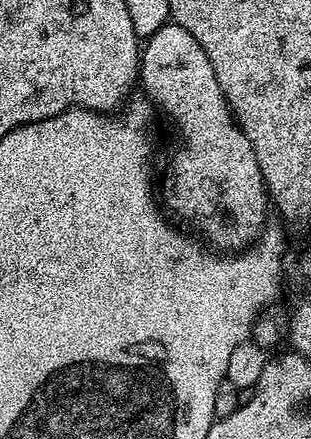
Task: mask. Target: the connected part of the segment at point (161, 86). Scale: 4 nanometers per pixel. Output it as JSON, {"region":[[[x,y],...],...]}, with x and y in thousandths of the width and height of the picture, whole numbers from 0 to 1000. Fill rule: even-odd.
{"region":[[[534,55],[482,77],[453,114],[453,205],[457,196],[495,248],[508,257],[514,251],[563,285],[563,305],[576,312],[576,335],[566,337],[563,353],[537,378],[537,399],[524,405],[521,467],[540,481],[550,476],[592,506],[592,517],[617,515],[630,524],[624,531],[695,572],[778,574],[794,563],[817,560],[862,513],[859,426],[846,419],[814,328],[801,328],[768,280],[756,276],[756,262],[743,257],[711,210],[711,191],[698,191],[685,146],[672,146],[672,128],[659,128],[646,100],[633,100],[633,91],[621,91],[621,82],[595,73],[595,64],[559,55]]]}

